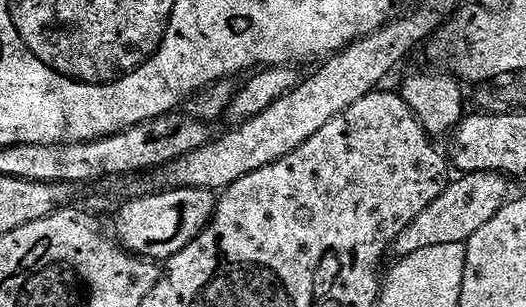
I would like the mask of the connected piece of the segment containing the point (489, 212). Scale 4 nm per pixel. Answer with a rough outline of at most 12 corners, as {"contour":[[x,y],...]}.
{"contour":[[466,172],[392,239],[395,256],[464,244],[508,198],[500,172]]}

